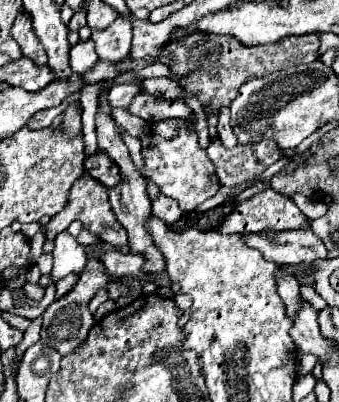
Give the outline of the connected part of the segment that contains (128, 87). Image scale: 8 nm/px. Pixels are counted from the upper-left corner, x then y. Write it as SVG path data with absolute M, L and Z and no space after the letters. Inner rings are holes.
M121 72L115 76L111 92L109 92L109 102L115 108L127 108L131 104L131 100L137 96L137 92L141 90L135 82L129 82L133 76L133 72Z

